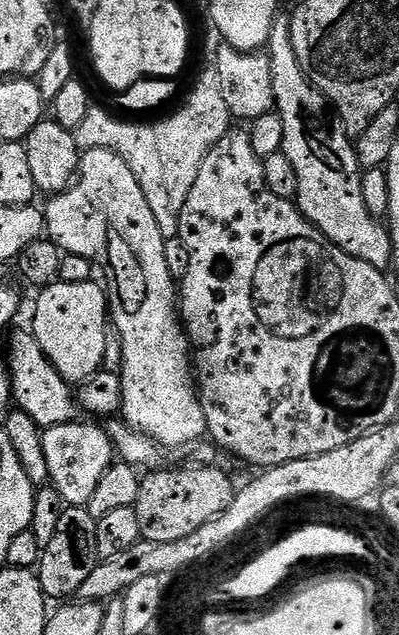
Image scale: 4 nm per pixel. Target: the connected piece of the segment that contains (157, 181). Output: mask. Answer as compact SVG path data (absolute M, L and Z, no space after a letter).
M208 68L201 76L200 83L193 88L192 95L177 114L172 112L158 122L147 124L117 118L111 118L100 104L93 105L79 128L81 147L93 150L105 146L120 154L122 160L130 164L130 172L134 172L138 184L142 184L142 192L150 204L150 212L154 212L154 220L158 220L164 239L177 237L182 204L186 204L186 196L190 196L194 180L198 180L198 168L202 168L202 160L206 160L210 148L214 148L214 144L218 144L230 129L230 115L226 100L222 100L222 84L218 84L215 69Z

